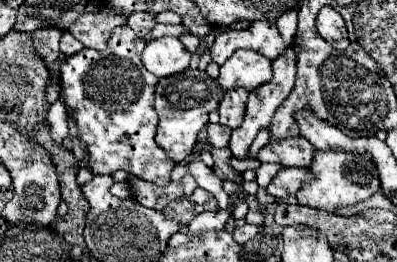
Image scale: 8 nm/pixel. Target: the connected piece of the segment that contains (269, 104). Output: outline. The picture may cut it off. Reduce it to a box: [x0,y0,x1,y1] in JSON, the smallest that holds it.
[229,46,295,158]

